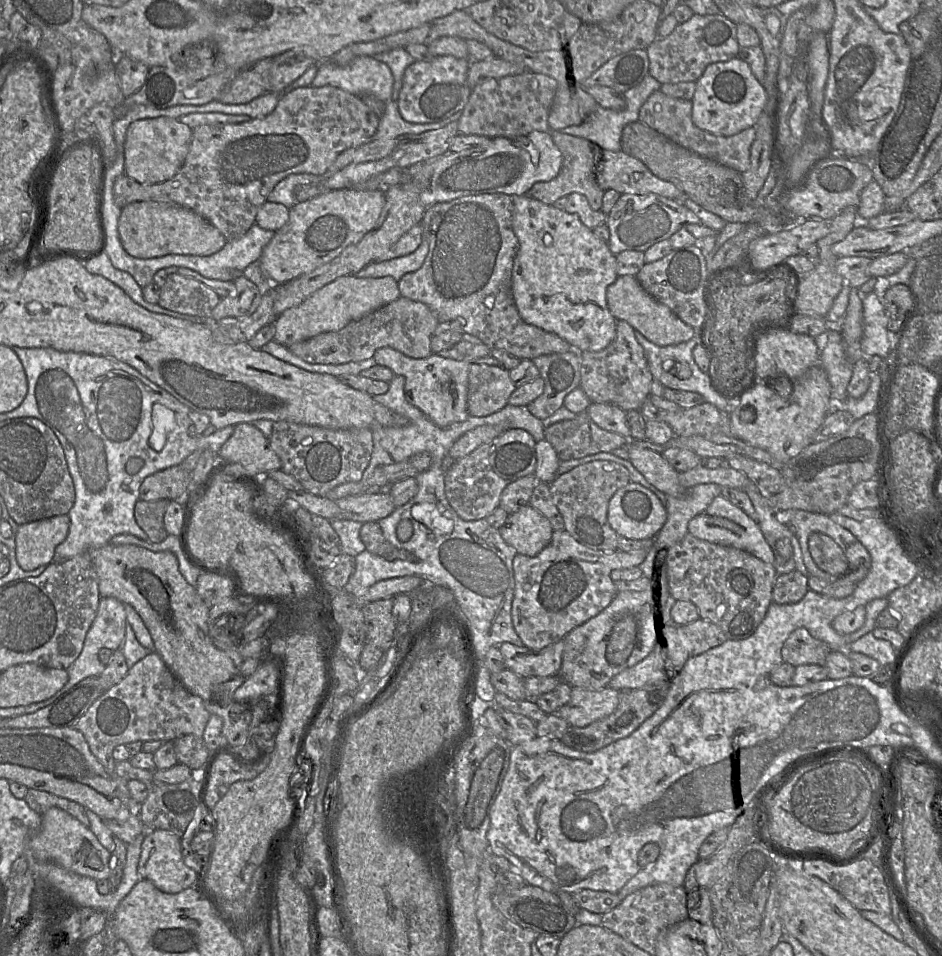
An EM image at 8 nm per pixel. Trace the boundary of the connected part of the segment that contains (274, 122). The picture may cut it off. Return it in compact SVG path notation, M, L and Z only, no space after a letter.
M304 86L285 90L276 108L266 117L238 124L207 124L196 128L186 159L175 176L153 185L141 185L125 174L113 187L114 201L119 208L141 201L173 203L200 215L215 226L227 241L236 240L255 224L259 208L274 187L293 174L323 176L344 151L368 142L376 133L379 117L360 99L340 88Z

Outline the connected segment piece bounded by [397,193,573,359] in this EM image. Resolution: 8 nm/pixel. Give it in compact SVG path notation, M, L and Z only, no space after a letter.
M504 193L466 195L449 202L435 203L426 207L420 221L420 226L422 228L422 240L424 239L428 242L428 253L418 270L404 274L397 281L400 296L425 304L439 322L457 321L461 325L462 332L478 337L490 349L503 349L519 359L534 359L545 354L567 352L573 349L568 341L555 333L547 332L540 327L526 323L518 312L514 299L513 265L519 249L519 240L512 229L512 198L511 195Z

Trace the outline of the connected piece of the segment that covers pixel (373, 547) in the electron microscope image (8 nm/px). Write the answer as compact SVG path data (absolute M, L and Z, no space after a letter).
M365 522L360 529L360 538L366 549L388 561L412 560L415 556L404 549L395 548L383 535L377 522Z

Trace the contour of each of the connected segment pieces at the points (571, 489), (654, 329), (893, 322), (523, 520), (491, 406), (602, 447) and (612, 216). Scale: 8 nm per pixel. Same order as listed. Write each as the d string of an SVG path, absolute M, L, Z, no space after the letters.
M595 460L557 475L550 483L552 500L563 517L564 529L578 542L595 550L618 550L618 535L608 522L608 504L614 493L630 482L629 471L608 460Z
M620 276L607 292L608 304L618 320L626 320L651 342L659 346L689 341L697 329L683 322L668 306L654 298L636 276Z
M908 285L889 286L884 291L883 304L889 317L888 330L896 336L914 312L915 299Z
M527 504L509 514L498 531L517 553L534 557L550 543L554 530L543 514Z
M491 354L472 360L468 373L467 411L471 416L486 416L499 411L508 404L516 386L509 371Z
M587 411L578 413L573 419L546 427L544 438L553 446L560 461L612 452L629 441L618 433L599 427Z
M622 194L607 218L610 228L608 241L611 252L618 255L623 251L645 252L653 245L669 238L690 224L702 224L700 218L680 201L657 194Z

